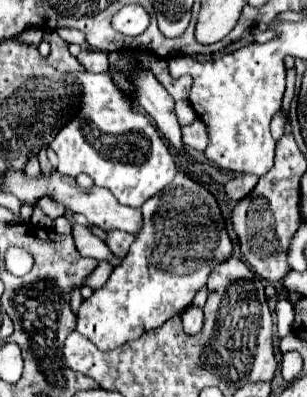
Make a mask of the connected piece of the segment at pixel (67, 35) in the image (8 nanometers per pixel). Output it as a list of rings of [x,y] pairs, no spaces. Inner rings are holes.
[[[56,29],[56,33],[66,41],[66,43],[78,43],[84,45],[84,35],[76,29]]]

